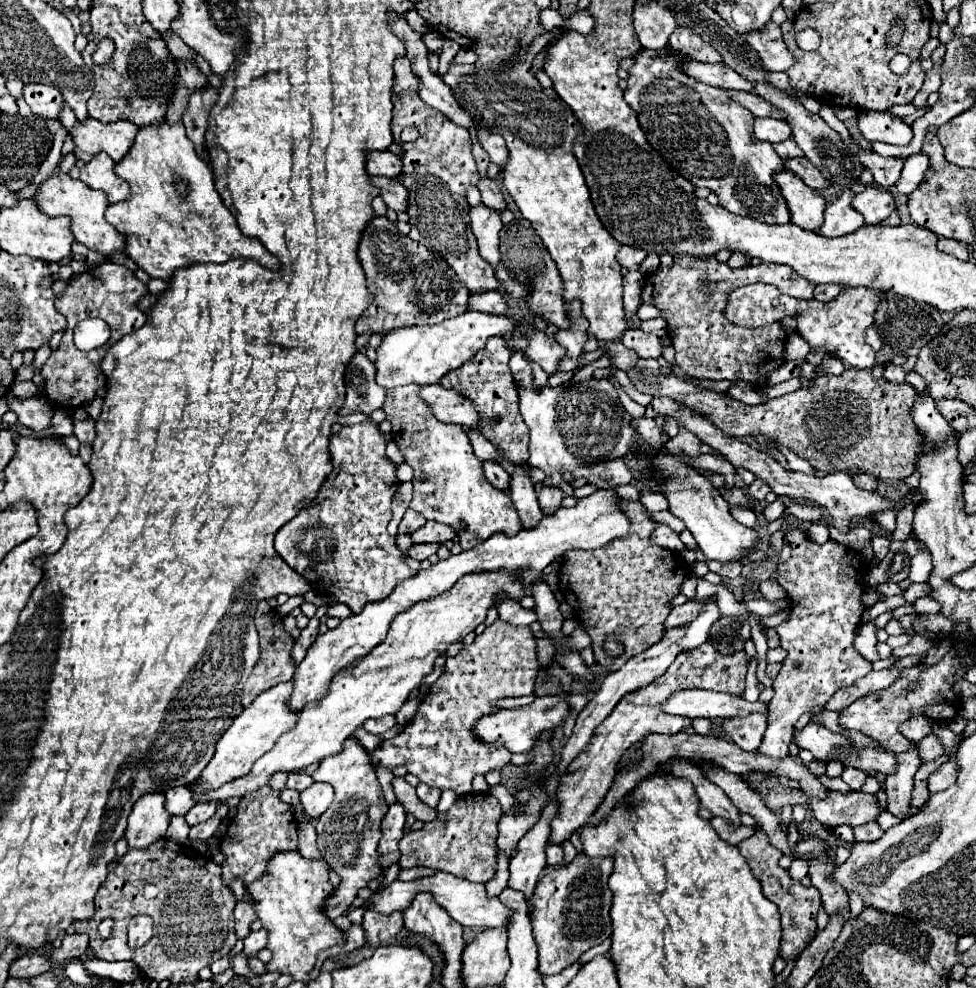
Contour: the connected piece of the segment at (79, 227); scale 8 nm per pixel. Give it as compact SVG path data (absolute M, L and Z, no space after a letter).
M57 168L53 170L51 178L41 182L37 196L35 196L37 206L47 214L47 216L69 216L71 218L71 230L75 234L75 240L85 244L89 250L95 250L109 258L113 252L123 252L127 238L125 234L117 232L107 220L105 220L105 210L107 210L107 196L99 190L91 190L87 184L81 180L73 180L69 174L59 172Z

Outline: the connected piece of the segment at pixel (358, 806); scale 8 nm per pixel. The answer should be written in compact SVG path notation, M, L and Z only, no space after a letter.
M347 738L343 752L325 758L311 776L317 782L329 782L335 788L335 800L319 816L315 830L317 830L317 846L325 862L329 864L331 870L335 870L341 876L341 886L325 904L327 916L337 918L349 910L351 902L357 898L359 888L367 886L371 880L383 874L383 870L379 870L379 862L375 862L375 850L381 838L379 826L383 814L387 812L387 802L383 798L369 756L355 738Z

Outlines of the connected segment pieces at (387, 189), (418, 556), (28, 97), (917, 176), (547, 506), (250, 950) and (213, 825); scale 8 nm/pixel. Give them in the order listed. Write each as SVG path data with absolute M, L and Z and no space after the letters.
M371 176L369 180L381 190L381 198L389 208L393 208L395 212L407 210L407 190L401 182L393 178L381 178L381 176Z
M413 544L413 548L409 550L409 556L421 562L421 560L427 560L435 552L437 552L437 544Z
M25 84L23 98L31 106L33 114L45 120L57 120L63 108L63 94L45 84Z
M923 152L905 158L903 174L901 174L901 178L899 178L897 186L895 186L897 192L899 194L911 194L915 190L917 182L923 178L923 172L927 170L927 166L929 166L929 162L927 162L927 158L925 158Z
M541 484L541 486L537 486L537 496L539 496L539 504L541 504L541 510L545 512L545 516L551 516L561 508L563 492L559 488Z
M261 928L255 934L249 934L245 938L245 954L247 956L255 956L255 952L265 948L265 944L267 944L267 932L263 932L263 928Z
M213 816L213 818L209 818L207 822L201 822L201 824L197 824L197 826L191 826L189 838L191 838L191 840L209 840L209 838L213 836L213 832L217 830L217 826L219 826L219 818Z

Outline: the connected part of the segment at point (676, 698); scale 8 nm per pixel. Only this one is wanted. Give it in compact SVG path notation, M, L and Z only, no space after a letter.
M683 690L675 692L663 706L667 714L675 716L687 716L687 718L711 718L711 720L723 720L723 718L745 718L751 712L767 710L767 704L747 702L741 696L725 694L725 692L713 692L713 690Z

